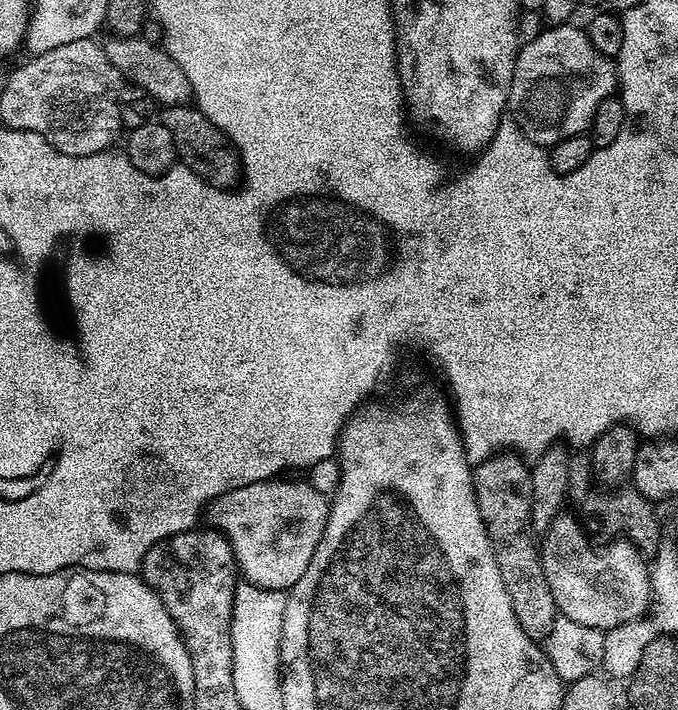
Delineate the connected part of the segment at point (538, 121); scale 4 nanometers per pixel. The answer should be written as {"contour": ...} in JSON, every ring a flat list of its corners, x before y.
{"contour":[[571,23,545,27,545,32,538,33,525,48,523,45,516,53,507,111,526,134,526,138,541,146,551,146,566,138,585,135,596,116,596,107,618,88,615,63,609,57,598,54,598,50,594,50,583,27,572,27]]}

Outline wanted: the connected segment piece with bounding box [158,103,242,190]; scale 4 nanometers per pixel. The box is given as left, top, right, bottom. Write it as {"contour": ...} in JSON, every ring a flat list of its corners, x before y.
{"contour":[[191,103,179,104,173,108,165,107,159,113,158,120,166,126,166,130,170,130,170,138,174,138,179,163,185,164,191,172,198,174,207,184,213,184,216,188,232,190,241,183,240,157,236,155,235,148,228,143,224,133,219,132,205,118,199,107]]}

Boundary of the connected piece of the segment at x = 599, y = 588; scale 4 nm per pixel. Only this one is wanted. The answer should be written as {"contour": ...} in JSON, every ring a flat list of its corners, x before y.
{"contour":[[561,514,550,522,548,529,538,540,542,570,546,574,546,582,550,582,550,594,554,594,556,611,573,622,601,630,617,628,631,620,639,620,649,611,654,599,652,595,652,573,649,561,643,552,639,552,633,544,623,538,612,538,609,544,595,548,588,541,584,528,569,514]]}

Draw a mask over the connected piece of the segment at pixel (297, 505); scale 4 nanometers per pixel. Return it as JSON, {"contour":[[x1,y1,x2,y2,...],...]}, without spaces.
{"contour":[[273,478,259,480,222,494,214,502,215,527,232,544,236,566,243,579,260,588,291,590,306,574,328,521,329,497,318,494,314,486,300,480]]}

